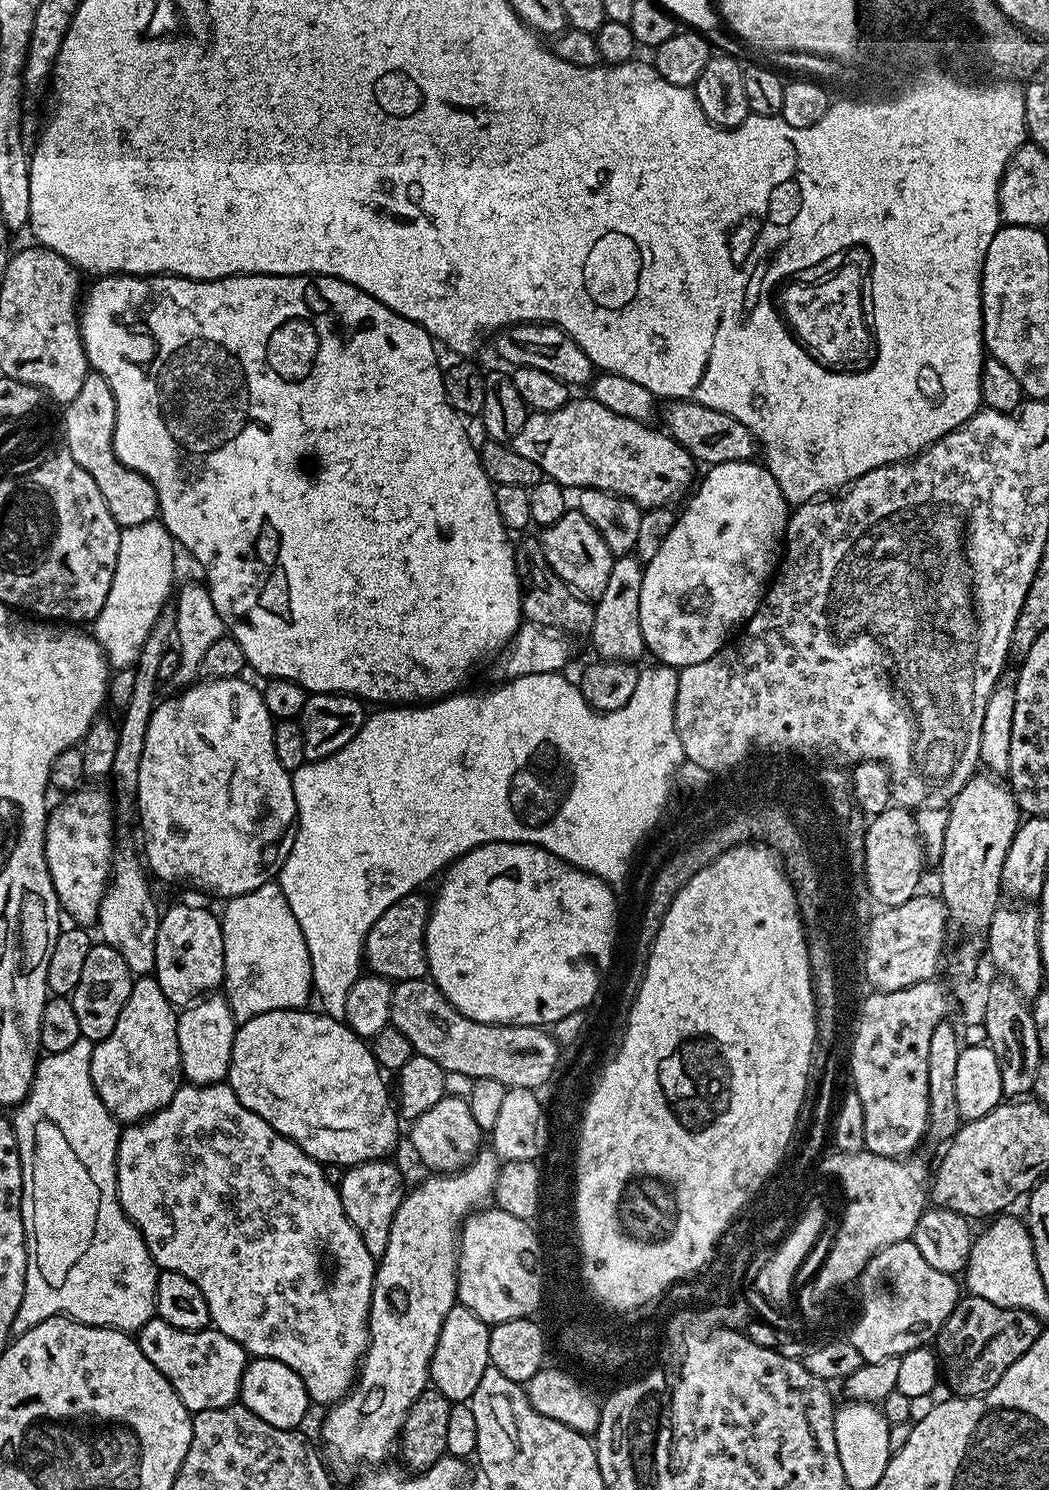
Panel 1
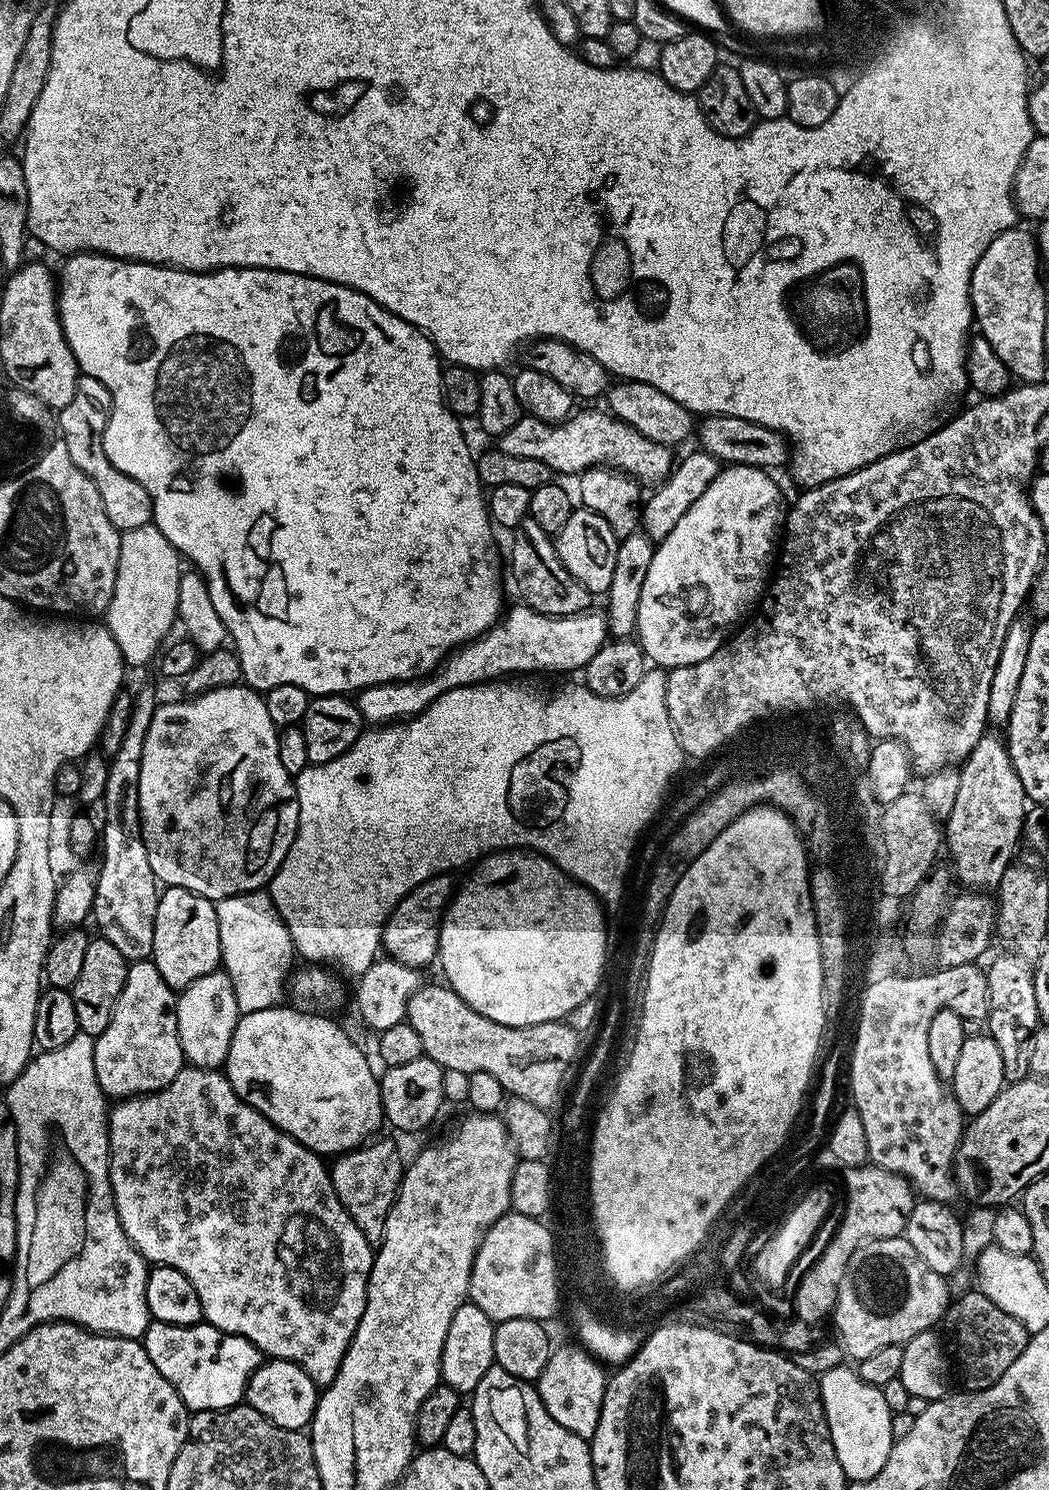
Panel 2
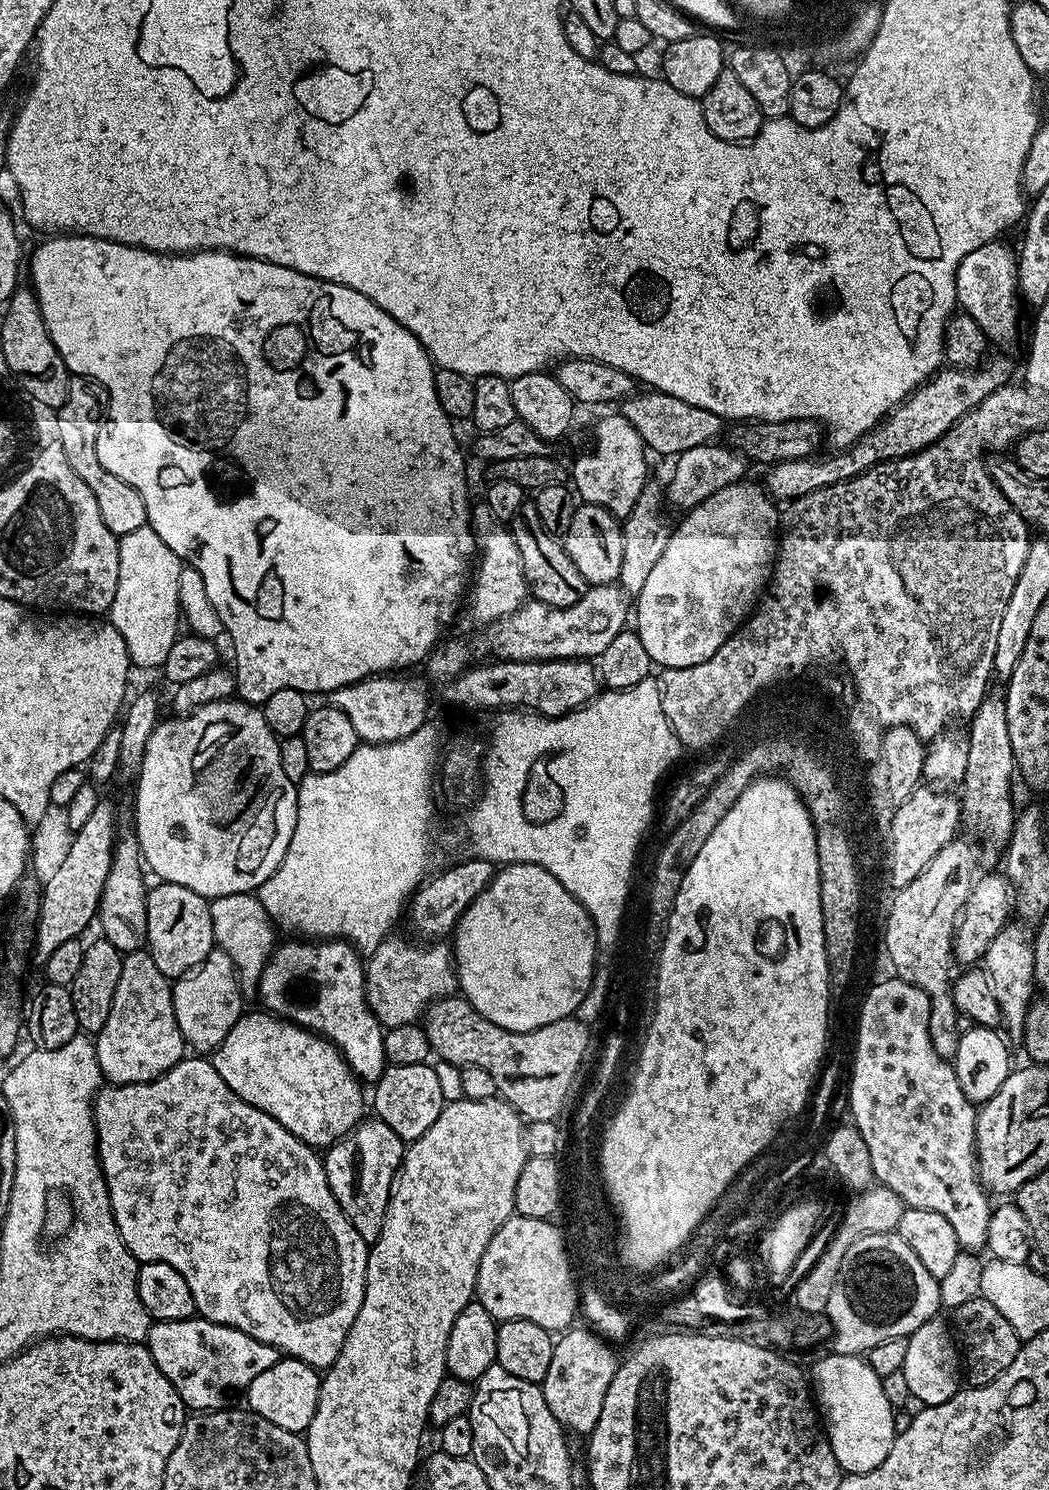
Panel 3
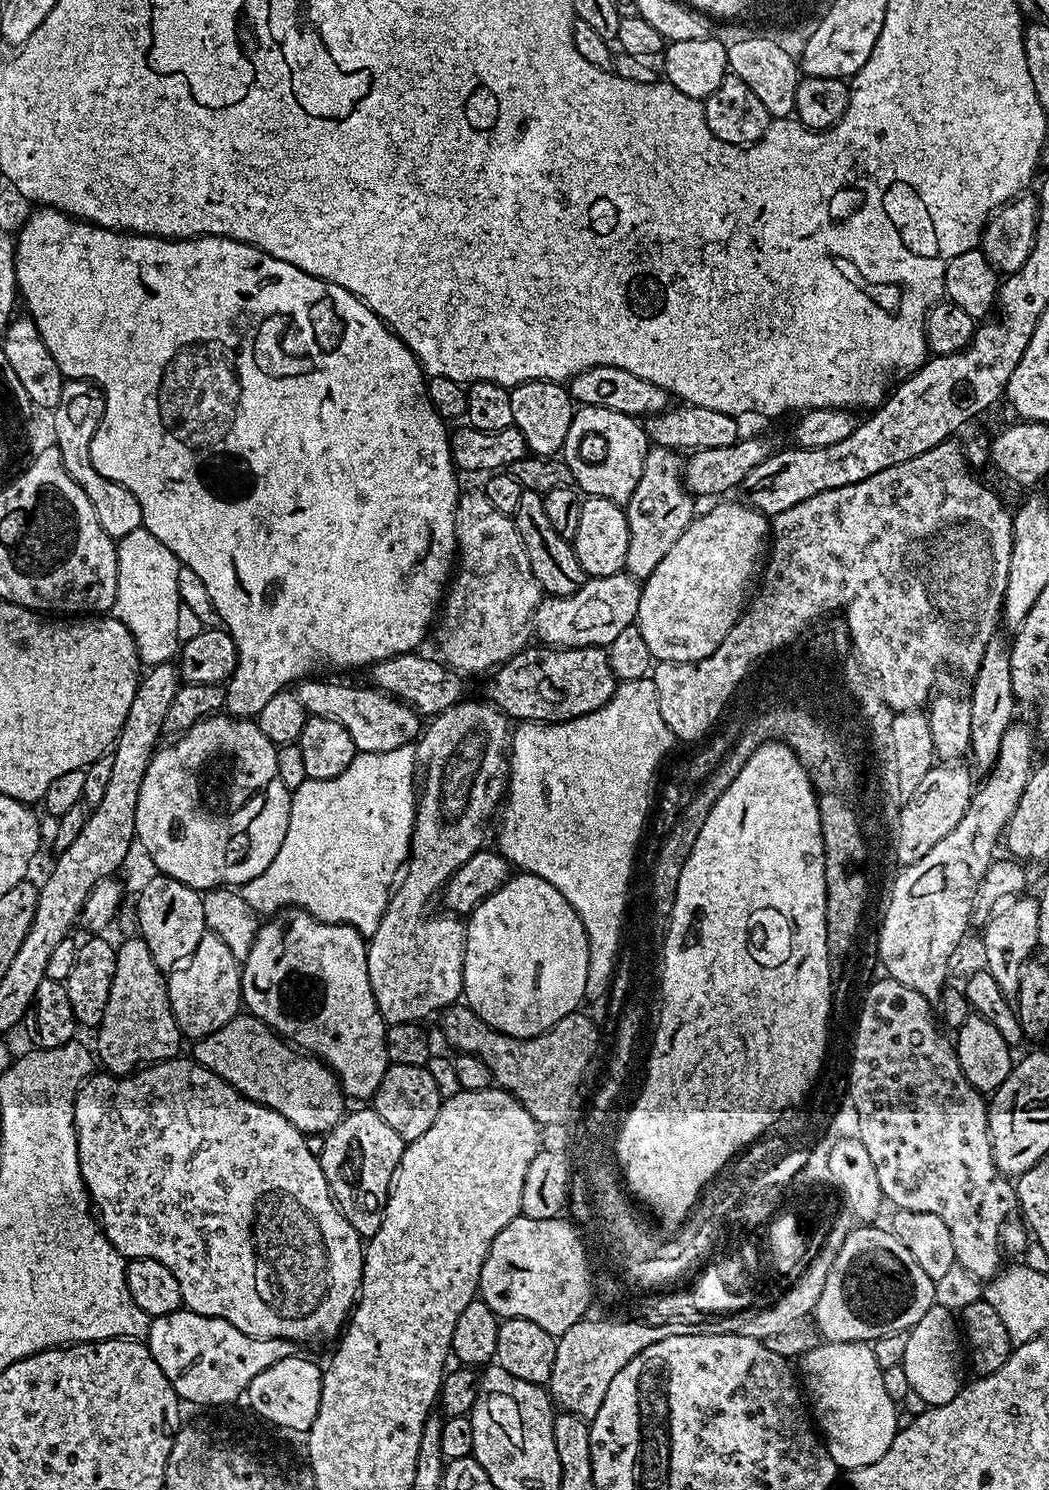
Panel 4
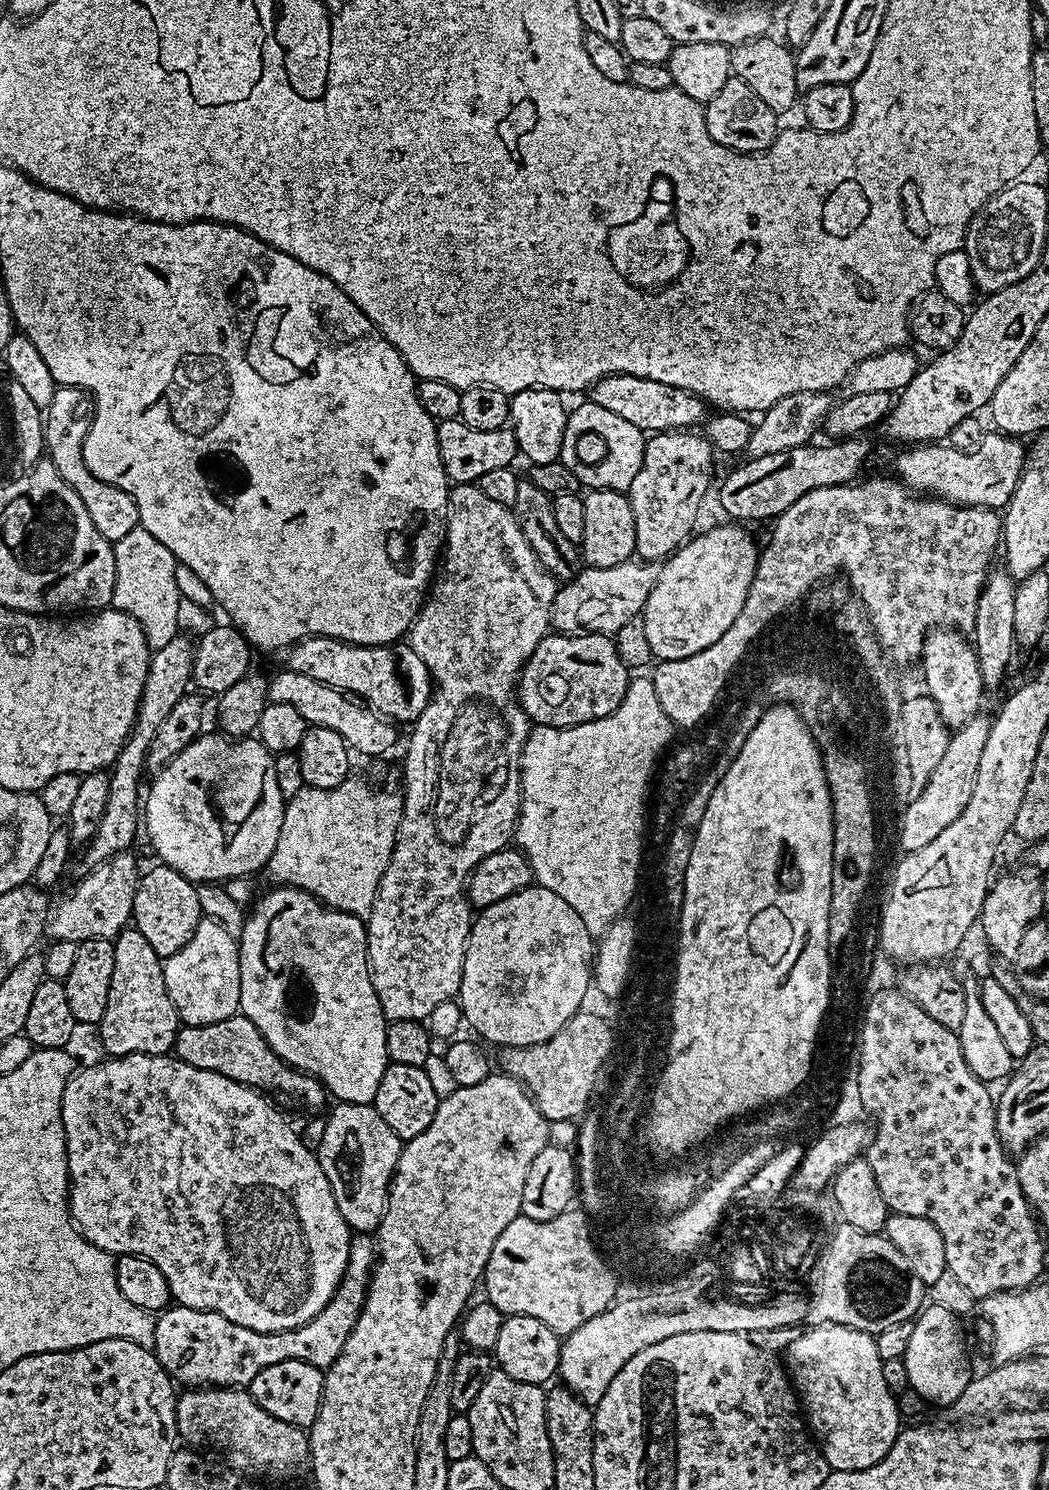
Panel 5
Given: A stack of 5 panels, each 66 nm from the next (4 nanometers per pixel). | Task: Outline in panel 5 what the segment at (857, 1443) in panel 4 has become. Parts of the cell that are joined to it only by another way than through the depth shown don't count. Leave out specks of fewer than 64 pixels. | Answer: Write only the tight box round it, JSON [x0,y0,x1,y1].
[786,1324,902,1471]

